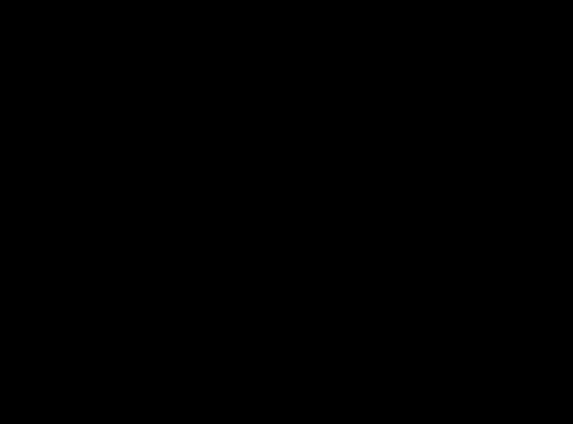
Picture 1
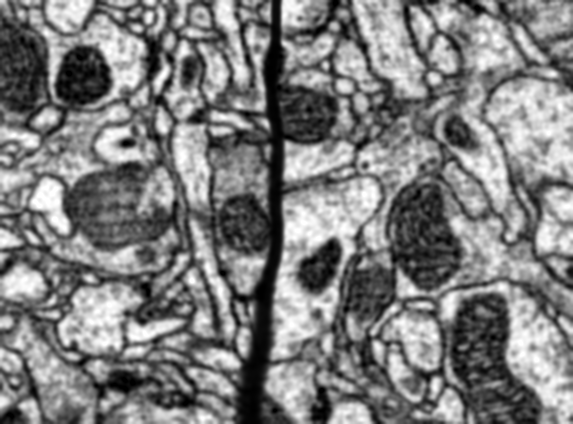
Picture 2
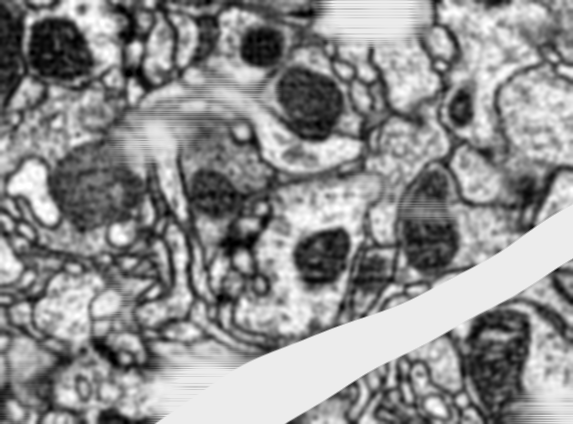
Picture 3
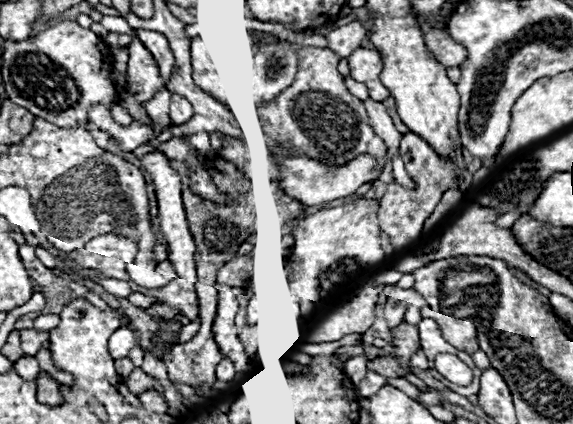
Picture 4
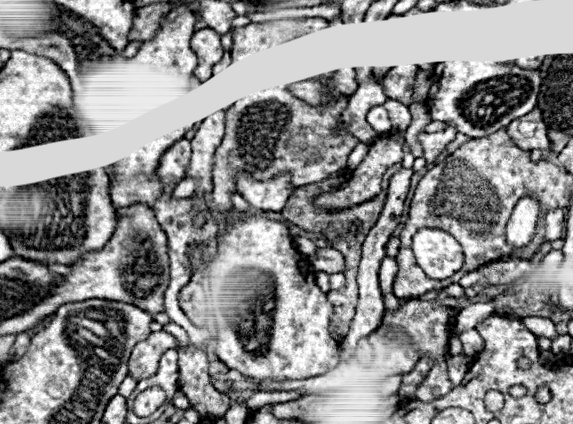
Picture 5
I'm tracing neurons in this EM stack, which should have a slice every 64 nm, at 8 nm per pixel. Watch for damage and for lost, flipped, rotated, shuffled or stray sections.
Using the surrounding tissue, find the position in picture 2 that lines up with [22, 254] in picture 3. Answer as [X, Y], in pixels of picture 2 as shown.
[39, 264]

